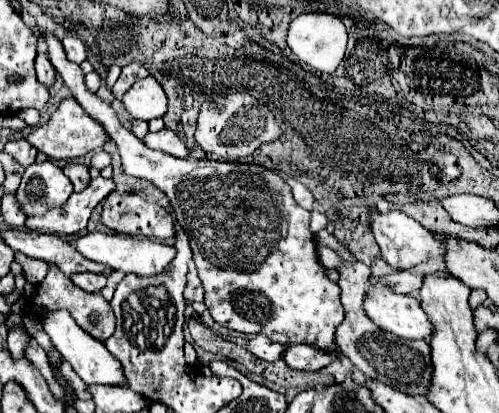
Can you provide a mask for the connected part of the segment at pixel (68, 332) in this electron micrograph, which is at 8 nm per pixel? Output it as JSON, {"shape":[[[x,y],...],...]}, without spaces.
{"shape":[[[57,309],[53,313],[39,313],[41,317],[41,323],[43,323],[43,329],[45,333],[51,337],[53,341],[53,347],[61,353],[61,357],[65,361],[69,361],[75,369],[75,373],[85,381],[85,383],[103,383],[103,385],[121,385],[125,381],[125,375],[123,375],[123,369],[121,369],[121,363],[107,351],[107,347],[89,337],[89,333],[85,333],[77,323],[75,319],[69,315],[67,309]]]}

